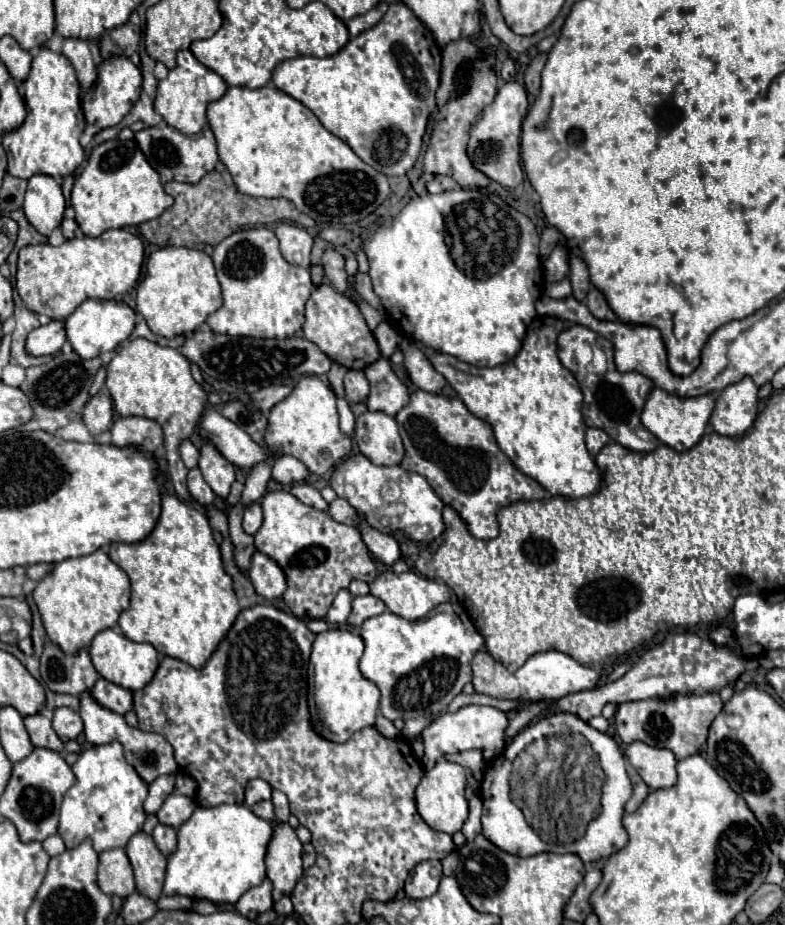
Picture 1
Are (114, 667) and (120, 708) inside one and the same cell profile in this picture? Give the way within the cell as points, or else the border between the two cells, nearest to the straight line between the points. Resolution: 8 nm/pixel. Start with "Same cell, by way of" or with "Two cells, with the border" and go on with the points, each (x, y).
Two cells, with the border (100, 677), (133, 692)

